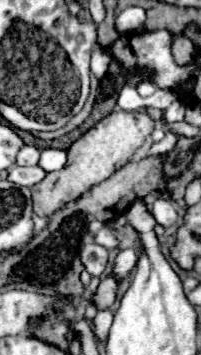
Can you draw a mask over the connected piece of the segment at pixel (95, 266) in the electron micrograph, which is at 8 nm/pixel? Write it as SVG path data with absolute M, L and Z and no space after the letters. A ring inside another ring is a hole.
M93 242L82 245L79 249L79 258L81 258L85 270L95 278L99 278L105 272L107 256L109 256L109 252L103 246L97 246Z

